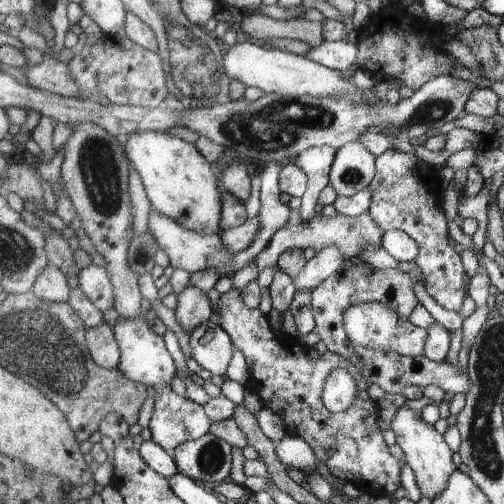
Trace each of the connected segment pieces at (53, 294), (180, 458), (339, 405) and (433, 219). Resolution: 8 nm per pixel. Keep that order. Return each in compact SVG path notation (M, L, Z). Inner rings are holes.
M46 264L42 268L37 283L33 285L32 293L36 298L49 302L67 302L70 288L64 275L56 266Z
M211 433L183 443L172 451L179 472L193 480L214 486L228 479L231 447Z
M334 368L326 378L322 403L330 412L344 412L354 404L358 390L358 383L352 374L342 368Z
M386 150L377 156L377 175L369 185L372 203L369 214L384 231L400 230L409 234L420 246L414 261L424 274L423 287L437 304L447 312L461 313L464 292L465 268L460 256L448 242L448 222L440 208L440 178L434 168L428 168L414 153L405 154L398 150ZM430 170L430 178L428 178Z

